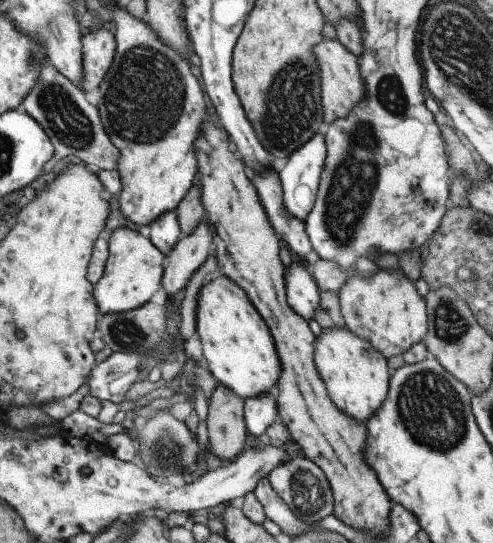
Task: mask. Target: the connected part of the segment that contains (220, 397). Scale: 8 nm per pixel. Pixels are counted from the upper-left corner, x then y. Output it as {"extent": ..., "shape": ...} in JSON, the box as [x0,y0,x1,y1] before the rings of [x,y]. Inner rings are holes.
{"extent":[207,384,247,465],"shape":[[[219,384],[212,392],[207,415],[208,442],[217,465],[236,458],[247,447],[244,400]]]}

